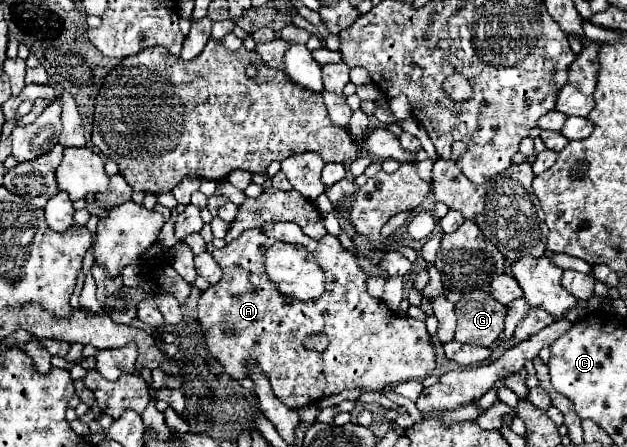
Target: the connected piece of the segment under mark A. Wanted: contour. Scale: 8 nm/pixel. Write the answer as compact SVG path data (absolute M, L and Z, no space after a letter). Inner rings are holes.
M264 223L262 227L244 231L224 249L214 249L212 257L218 261L224 275L216 285L208 287L198 301L198 321L204 327L204 343L208 351L222 363L224 371L236 379L248 377L246 357L250 355L268 377L274 395L286 407L300 409L312 401L320 401L322 397L342 393L344 389L362 387L366 391L380 391L392 383L424 379L434 371L434 345L426 325L412 317L394 315L382 301L370 297L366 291L368 275L360 267L358 257L344 249L334 235L314 241L304 235L296 223ZM276 241L300 243L316 259L324 271L324 295L320 295L320 299L308 299L308 303L300 303L300 299L288 299L288 295L280 295L280 291L276 291L276 285L264 271L264 253ZM316 333L324 333L328 337L328 349L322 353L304 347L304 339Z

